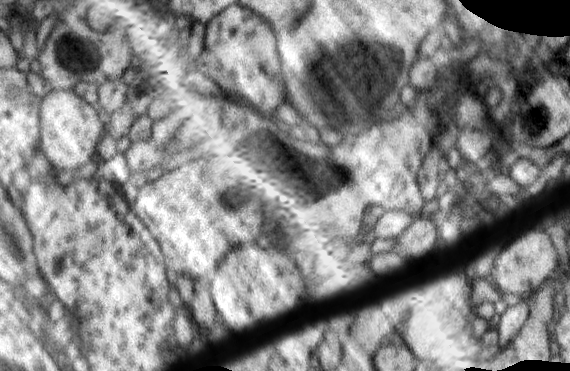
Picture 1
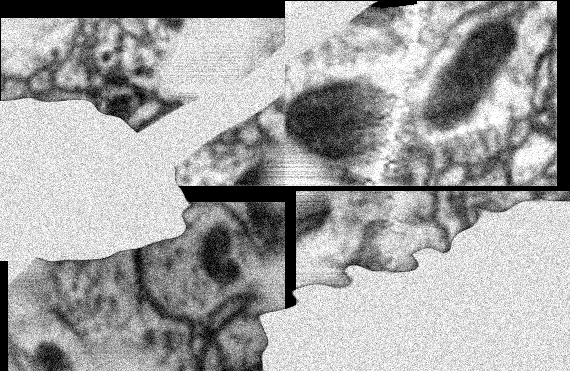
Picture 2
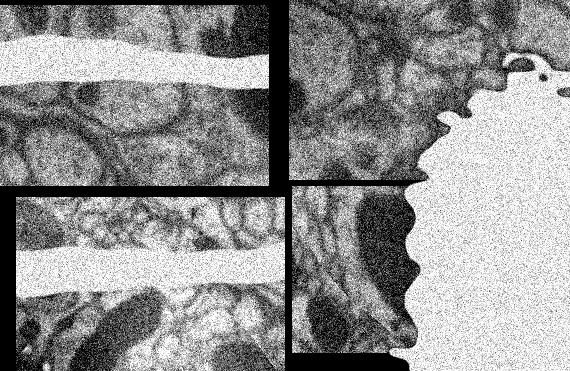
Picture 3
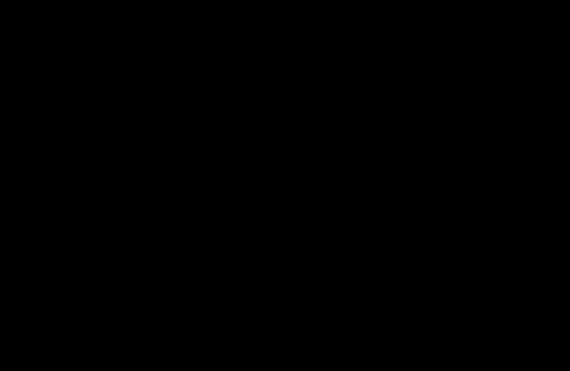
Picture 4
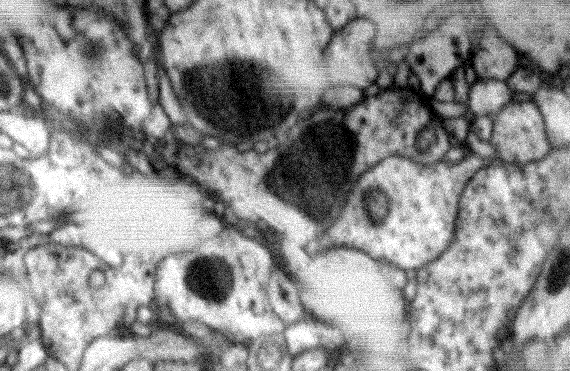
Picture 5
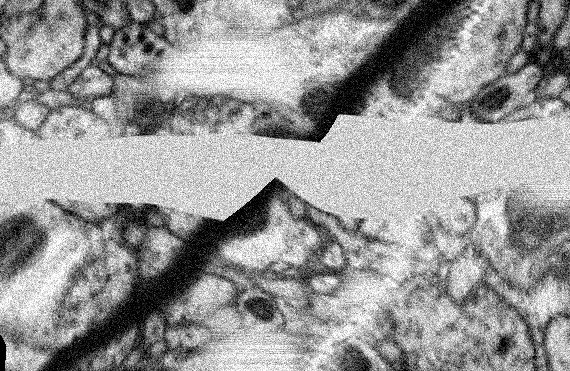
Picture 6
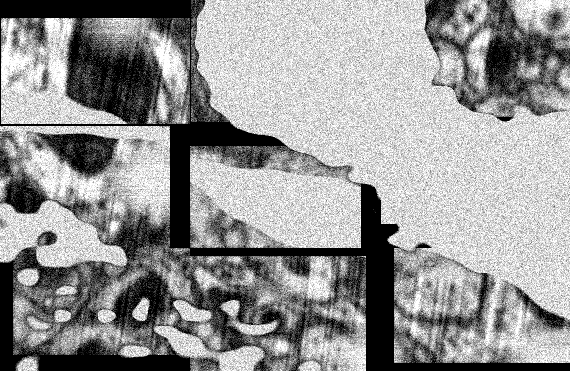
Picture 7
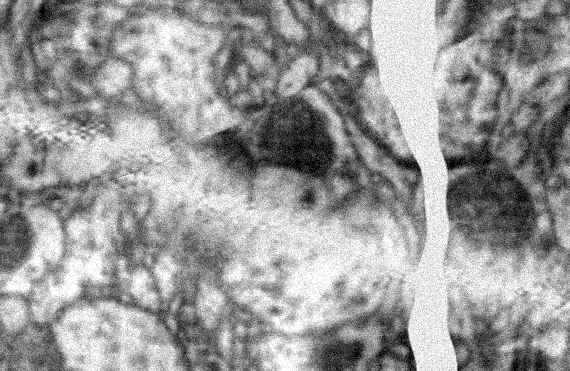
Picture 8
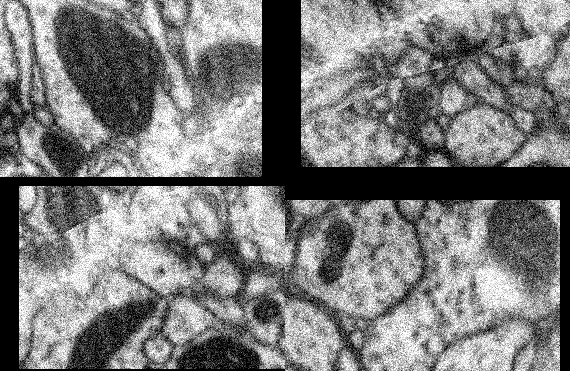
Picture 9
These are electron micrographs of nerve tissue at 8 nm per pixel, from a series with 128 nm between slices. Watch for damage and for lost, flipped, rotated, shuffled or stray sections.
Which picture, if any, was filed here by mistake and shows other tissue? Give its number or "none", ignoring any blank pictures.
8

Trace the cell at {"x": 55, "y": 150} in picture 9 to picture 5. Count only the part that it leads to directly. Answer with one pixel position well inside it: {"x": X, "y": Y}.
{"x": 31, "y": 131}

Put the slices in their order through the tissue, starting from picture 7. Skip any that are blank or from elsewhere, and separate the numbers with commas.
7, 3, 9, 6, 2, 5, 1

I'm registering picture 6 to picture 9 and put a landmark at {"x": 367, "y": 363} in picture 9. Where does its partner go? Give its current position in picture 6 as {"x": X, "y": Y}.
{"x": 128, "y": 343}

